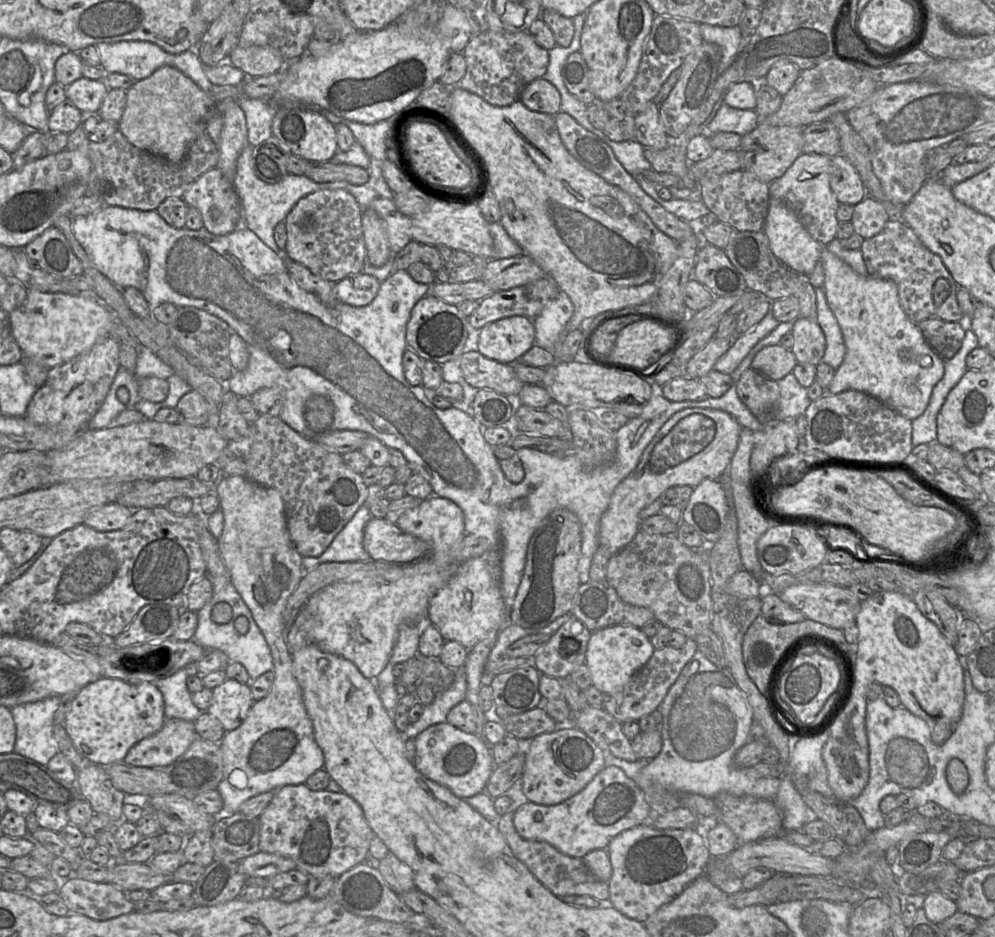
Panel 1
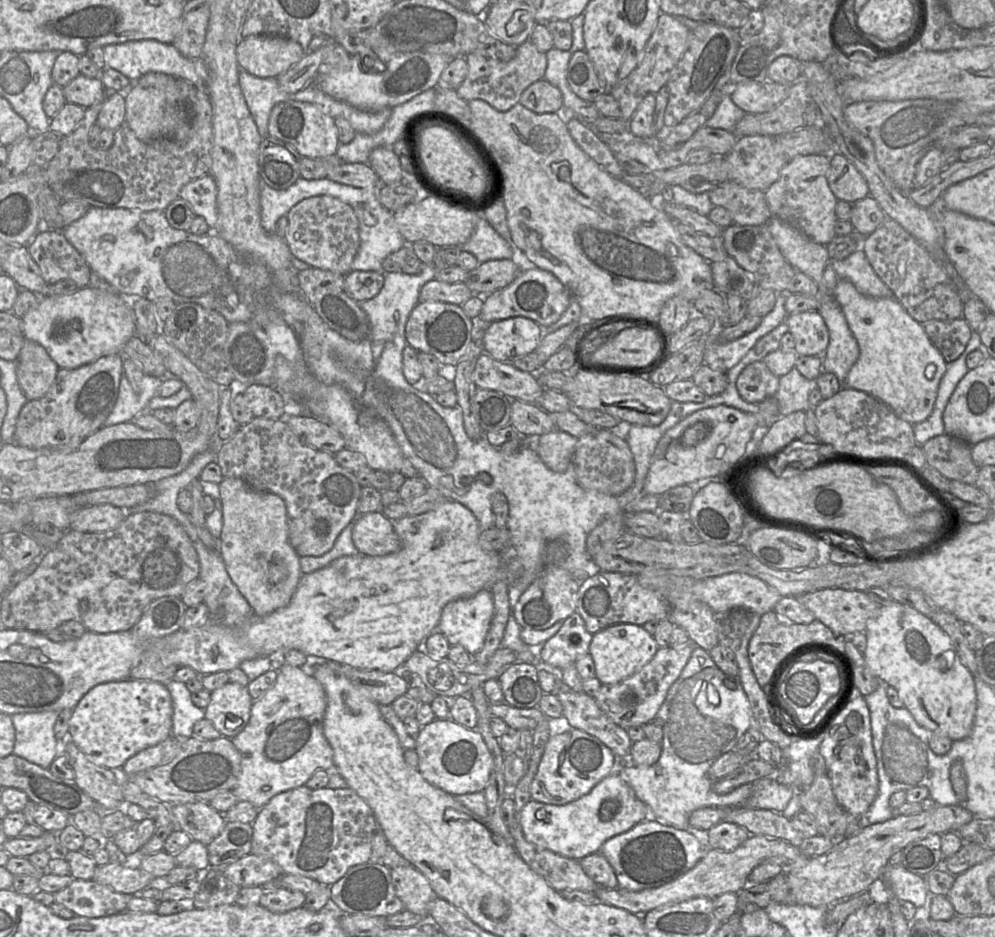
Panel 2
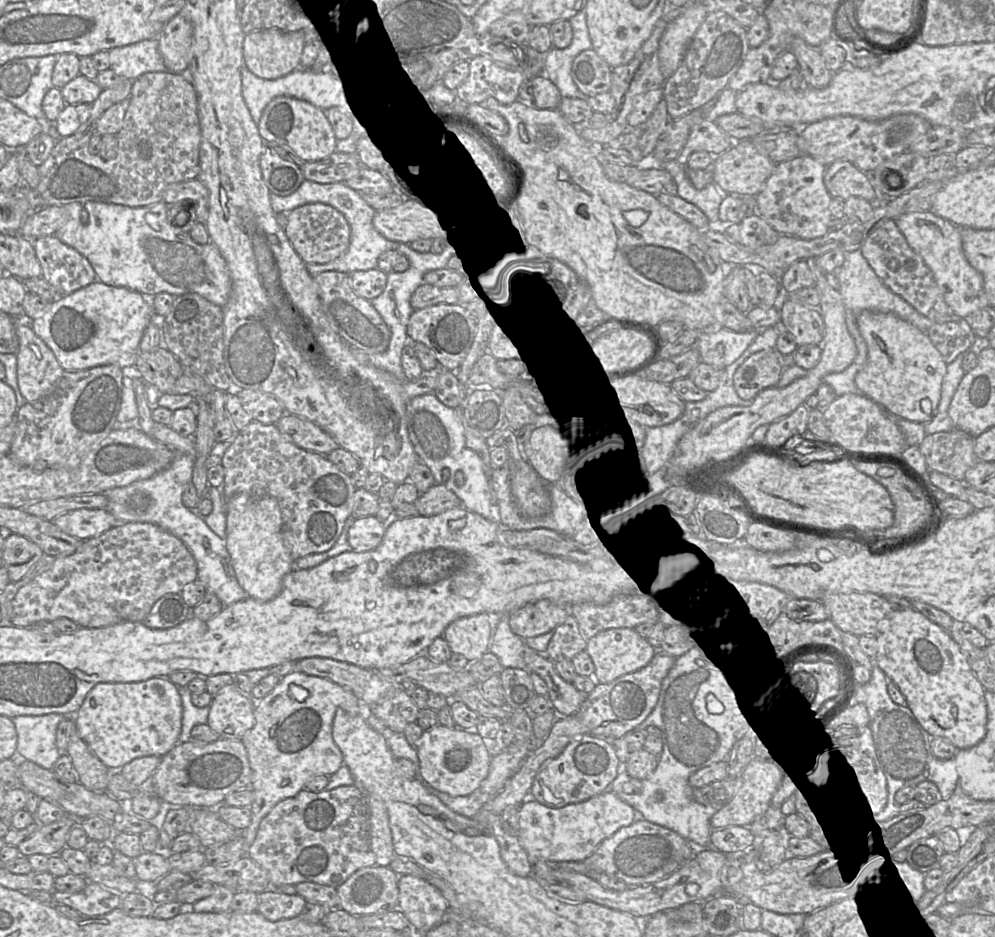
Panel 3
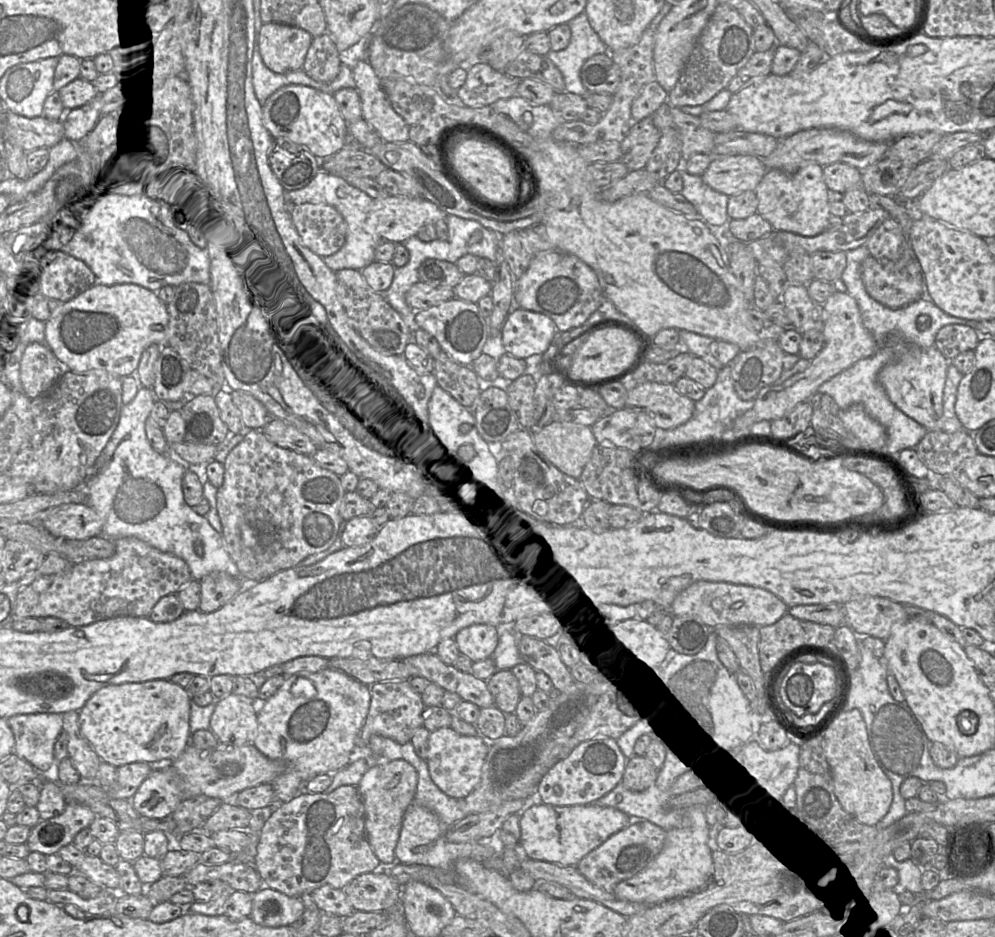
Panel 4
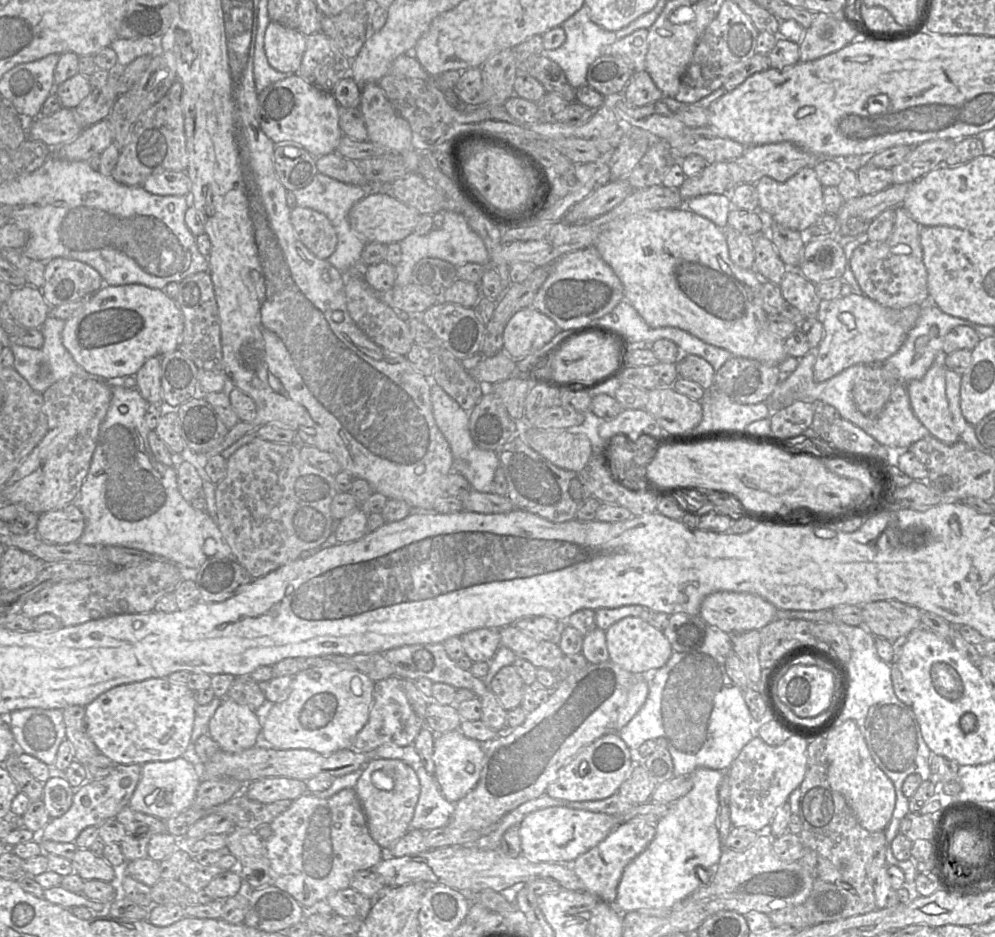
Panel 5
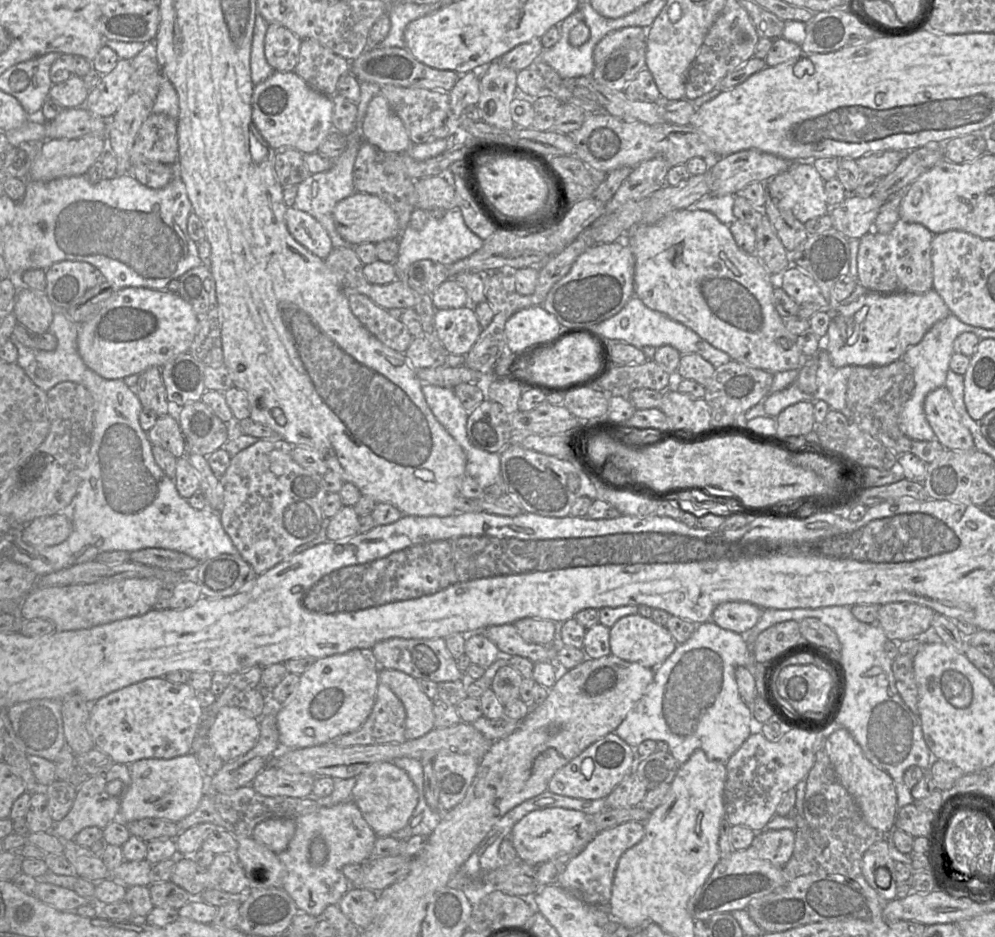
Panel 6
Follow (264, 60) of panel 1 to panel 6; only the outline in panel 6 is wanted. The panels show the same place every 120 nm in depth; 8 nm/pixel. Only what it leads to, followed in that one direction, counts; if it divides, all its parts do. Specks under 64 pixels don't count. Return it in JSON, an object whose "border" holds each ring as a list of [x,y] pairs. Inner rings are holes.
{"border":[[[269,24],[264,40],[267,63],[279,72],[294,71],[302,40],[280,24]]]}

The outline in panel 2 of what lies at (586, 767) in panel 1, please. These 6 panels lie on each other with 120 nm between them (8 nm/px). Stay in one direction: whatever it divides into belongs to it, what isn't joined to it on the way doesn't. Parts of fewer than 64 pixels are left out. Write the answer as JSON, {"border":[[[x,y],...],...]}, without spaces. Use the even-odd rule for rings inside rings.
{"border":[[[572,728],[563,734],[551,736],[531,782],[531,798],[551,805],[564,805],[577,800],[612,773],[614,761],[615,754],[610,748],[580,729]]]}

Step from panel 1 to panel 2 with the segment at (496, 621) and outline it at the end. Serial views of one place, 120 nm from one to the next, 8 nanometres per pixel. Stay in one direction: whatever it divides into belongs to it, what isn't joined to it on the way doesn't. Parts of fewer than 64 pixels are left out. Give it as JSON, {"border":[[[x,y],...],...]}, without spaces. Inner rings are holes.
{"border":[[[483,589],[470,598],[448,603],[442,610],[437,629],[450,646],[462,646],[474,656],[484,646],[493,615],[492,592]]]}

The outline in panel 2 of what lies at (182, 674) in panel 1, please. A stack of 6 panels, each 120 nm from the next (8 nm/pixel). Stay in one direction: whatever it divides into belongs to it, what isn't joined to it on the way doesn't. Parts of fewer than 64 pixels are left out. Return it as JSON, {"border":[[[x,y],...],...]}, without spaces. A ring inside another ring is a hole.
{"border":[[[173,679],[165,685],[171,694],[173,706],[172,735],[179,739],[194,736],[194,724],[205,718],[205,710],[192,702],[192,693],[185,683]]]}

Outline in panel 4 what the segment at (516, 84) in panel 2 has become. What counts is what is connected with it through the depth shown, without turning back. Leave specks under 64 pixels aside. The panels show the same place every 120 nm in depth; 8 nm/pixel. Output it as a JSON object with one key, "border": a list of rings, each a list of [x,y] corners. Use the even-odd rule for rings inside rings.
{"border":[[[470,63],[466,81],[457,93],[467,107],[490,106],[497,100],[516,95],[519,82],[520,79],[496,71],[487,63]]]}

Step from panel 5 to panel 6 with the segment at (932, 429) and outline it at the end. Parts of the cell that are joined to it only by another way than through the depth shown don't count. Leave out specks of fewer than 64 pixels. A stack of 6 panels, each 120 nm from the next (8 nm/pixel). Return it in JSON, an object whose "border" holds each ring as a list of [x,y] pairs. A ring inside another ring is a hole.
{"border":[[[946,386],[930,392],[924,402],[926,418],[933,429],[936,440],[945,449],[969,451],[975,449],[974,439],[963,424],[954,406],[953,398]]]}

